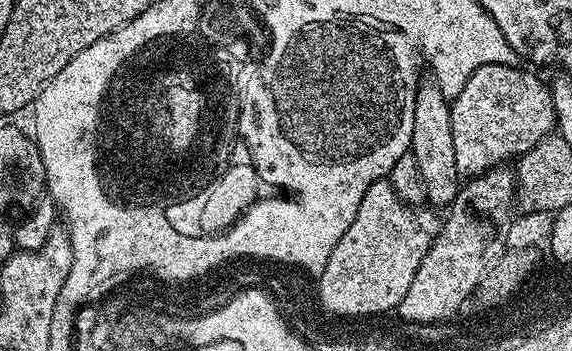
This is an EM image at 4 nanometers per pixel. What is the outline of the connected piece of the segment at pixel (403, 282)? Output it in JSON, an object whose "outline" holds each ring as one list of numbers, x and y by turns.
{"outline":[[383,179,372,183,360,199,354,210,354,218,347,224,344,235,338,237,336,247,328,255,327,267,320,276,317,286,317,300,327,314,338,319,368,319,375,315,386,315,397,310,400,299,404,299,408,287,412,287,412,278,416,276,416,267,420,267,420,259,428,255,428,247,442,230,443,218,434,213,430,207,415,207,406,205,396,195,389,180]]}

